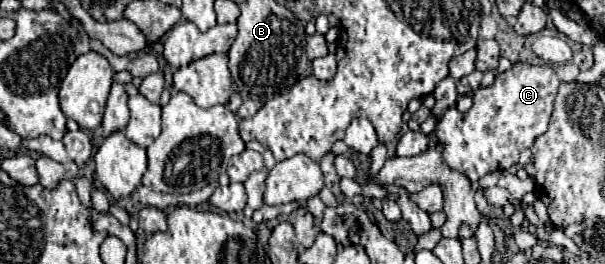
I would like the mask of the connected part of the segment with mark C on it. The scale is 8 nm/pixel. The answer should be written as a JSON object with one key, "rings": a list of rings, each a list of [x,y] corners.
{"rings":[[[513,63],[513,67],[505,73],[499,73],[495,83],[491,87],[479,87],[473,93],[473,107],[465,113],[457,109],[447,109],[443,117],[439,119],[435,127],[435,135],[439,143],[445,145],[443,159],[451,169],[457,169],[465,173],[471,181],[477,181],[479,177],[491,173],[491,171],[501,171],[517,165],[519,153],[527,147],[533,147],[535,139],[541,137],[547,131],[551,111],[553,111],[553,99],[557,95],[559,79],[555,71],[547,65],[529,65],[529,63]]]}

